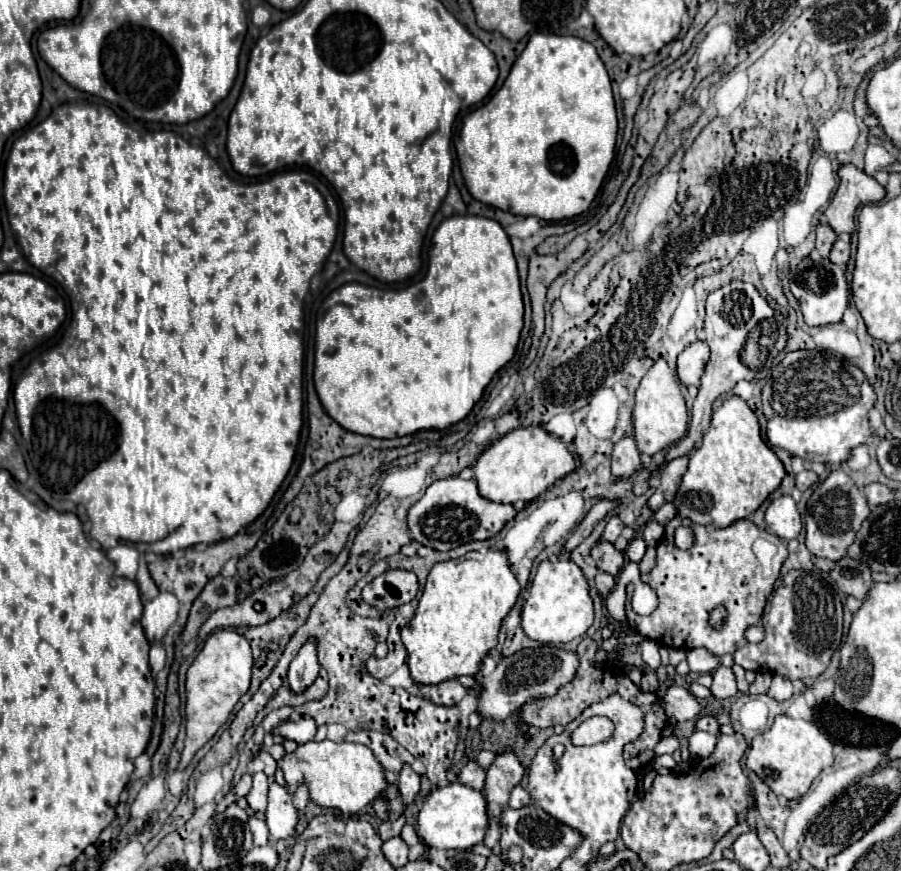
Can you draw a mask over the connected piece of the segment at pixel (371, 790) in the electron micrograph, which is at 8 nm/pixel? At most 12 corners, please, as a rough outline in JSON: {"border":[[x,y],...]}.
{"border":[[304,742],[278,760],[286,790],[356,814],[386,790],[372,750]]}

